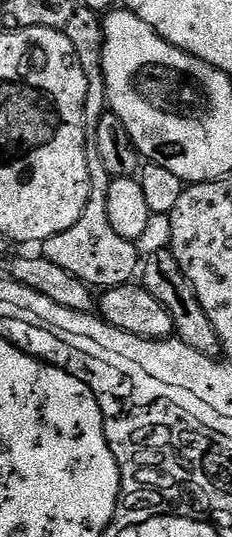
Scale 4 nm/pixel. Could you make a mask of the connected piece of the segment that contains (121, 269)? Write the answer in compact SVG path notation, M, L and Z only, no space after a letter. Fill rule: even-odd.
M87 146L88 175L90 176L90 194L88 203L76 223L68 227L60 235L52 235L41 242L41 256L47 257L56 267L76 275L86 285L98 291L112 287L131 284L140 273L140 254L135 242L120 239L116 231L112 231L112 223L108 223L108 187L112 180L110 172L100 159L100 151L94 146Z

